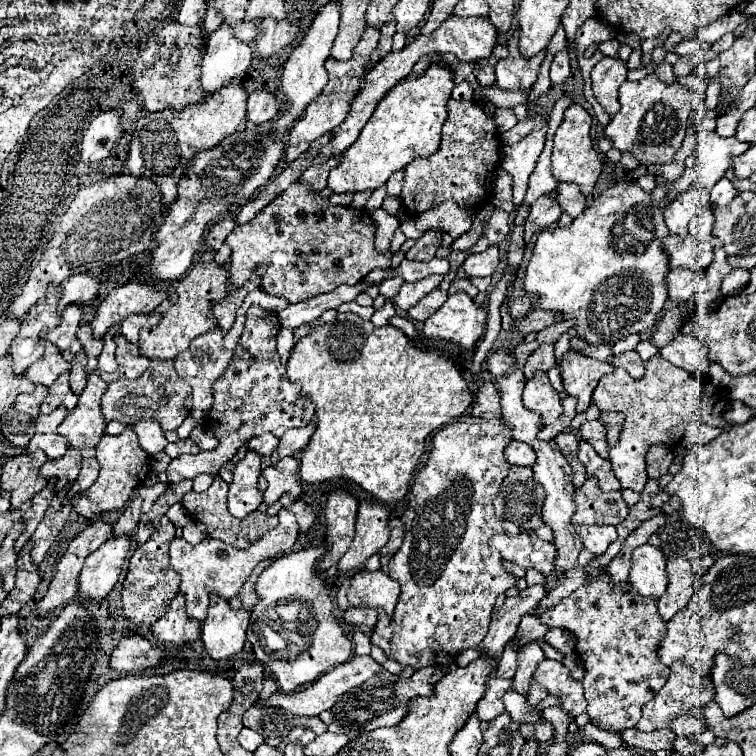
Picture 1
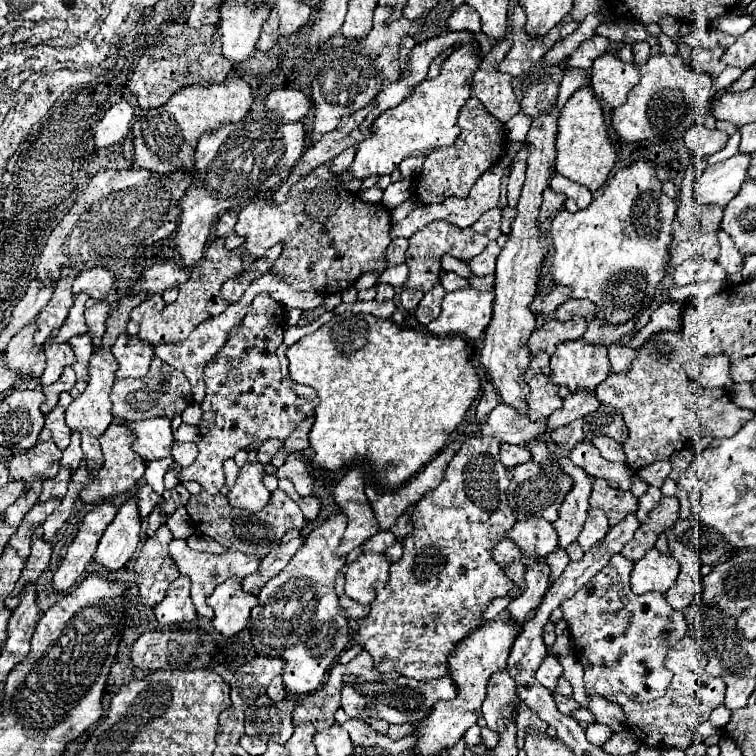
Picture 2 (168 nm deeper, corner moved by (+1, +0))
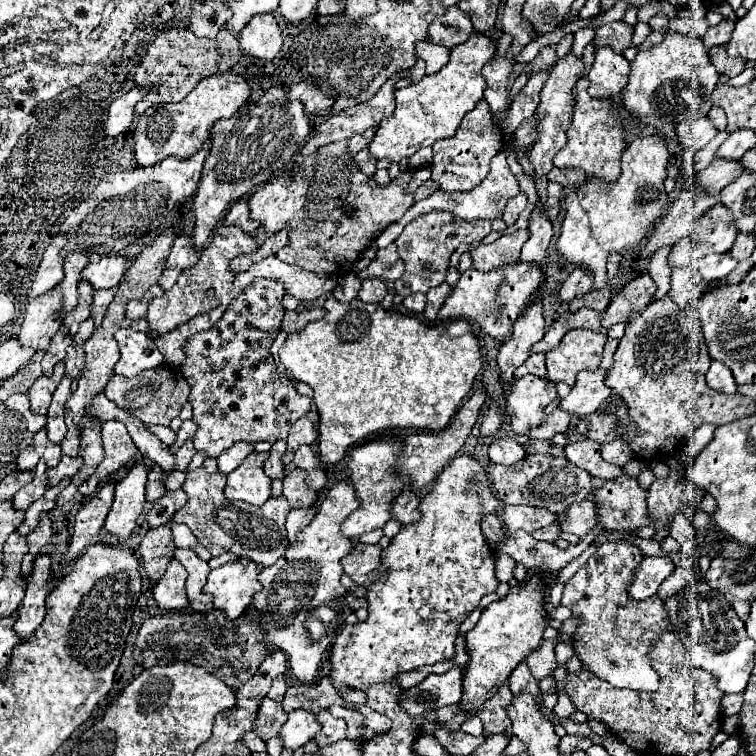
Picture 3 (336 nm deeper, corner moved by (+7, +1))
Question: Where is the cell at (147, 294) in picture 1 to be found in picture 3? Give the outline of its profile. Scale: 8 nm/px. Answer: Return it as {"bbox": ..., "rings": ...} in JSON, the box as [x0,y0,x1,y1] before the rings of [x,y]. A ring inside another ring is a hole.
{"bbox":[165,235,199,271],"rings":[[[179,235],[175,241],[173,241],[173,247],[165,259],[165,267],[167,269],[173,269],[173,267],[179,267],[181,271],[193,267],[199,259],[199,251],[193,247],[191,239],[187,235]]]}

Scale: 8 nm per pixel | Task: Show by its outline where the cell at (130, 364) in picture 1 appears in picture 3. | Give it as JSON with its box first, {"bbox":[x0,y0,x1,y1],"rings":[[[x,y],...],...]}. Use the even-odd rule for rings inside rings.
{"bbox":[115,327,163,377],"rings":[[[121,327],[115,333],[115,339],[121,351],[121,359],[115,365],[117,375],[135,377],[145,369],[155,369],[163,363],[163,355],[147,333],[133,331],[131,327]]]}

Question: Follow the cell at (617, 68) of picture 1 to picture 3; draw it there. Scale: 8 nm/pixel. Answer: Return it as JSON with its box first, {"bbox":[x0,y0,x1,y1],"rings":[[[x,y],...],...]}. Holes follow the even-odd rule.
{"bbox":[589,47,629,97],"rings":[[[609,47],[595,49],[595,61],[589,73],[591,97],[613,97],[623,91],[629,79],[629,61]]]}

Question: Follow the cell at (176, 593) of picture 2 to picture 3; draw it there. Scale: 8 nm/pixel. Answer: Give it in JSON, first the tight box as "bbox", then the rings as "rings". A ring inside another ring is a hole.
{"bbox":[153,559,189,611],"rings":[[[173,559],[167,565],[163,579],[153,589],[155,601],[163,611],[179,611],[187,607],[189,601],[185,595],[185,579],[187,579],[187,571],[183,569],[181,563]]]}

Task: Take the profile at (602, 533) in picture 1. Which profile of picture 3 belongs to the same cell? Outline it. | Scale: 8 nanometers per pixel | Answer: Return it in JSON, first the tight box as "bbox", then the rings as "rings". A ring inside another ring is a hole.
{"bbox":[561,499,597,537],"rings":[[[585,499],[581,503],[573,503],[565,511],[565,519],[561,521],[561,531],[573,533],[577,537],[585,537],[589,531],[593,531],[595,523],[597,523],[595,505],[589,499]]]}

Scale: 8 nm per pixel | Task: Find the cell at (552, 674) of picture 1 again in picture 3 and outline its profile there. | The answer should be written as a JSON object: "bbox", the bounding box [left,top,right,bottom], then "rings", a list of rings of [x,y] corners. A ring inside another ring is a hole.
{"bbox":[525,641,557,681],"rings":[[[541,641],[541,645],[529,653],[529,657],[525,659],[529,669],[531,669],[531,675],[537,679],[537,681],[543,681],[545,677],[549,677],[555,667],[557,667],[557,661],[555,661],[555,645],[557,641]]]}

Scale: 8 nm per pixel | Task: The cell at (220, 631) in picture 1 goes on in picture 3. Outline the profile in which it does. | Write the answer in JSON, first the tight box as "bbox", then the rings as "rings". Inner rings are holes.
{"bbox":[203,559,261,619],"rings":[[[247,559],[227,563],[209,573],[203,593],[213,595],[215,609],[223,611],[227,619],[237,619],[251,605],[251,599],[261,591],[257,581],[257,565]]]}

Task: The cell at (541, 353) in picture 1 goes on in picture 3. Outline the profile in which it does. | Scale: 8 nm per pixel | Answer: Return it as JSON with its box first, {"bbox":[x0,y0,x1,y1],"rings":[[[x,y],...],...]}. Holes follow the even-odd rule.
{"bbox":[515,353,545,379],"rings":[[[533,353],[521,367],[515,369],[515,379],[523,377],[523,375],[537,375],[537,377],[545,377],[545,355],[543,353]]]}

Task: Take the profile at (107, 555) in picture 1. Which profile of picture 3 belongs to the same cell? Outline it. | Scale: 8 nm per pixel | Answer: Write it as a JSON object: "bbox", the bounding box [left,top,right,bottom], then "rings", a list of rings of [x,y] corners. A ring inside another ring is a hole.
{"bbox":[103,465,147,541],"rings":[[[135,465],[127,473],[127,477],[121,483],[117,483],[115,499],[103,527],[105,533],[111,535],[113,539],[125,541],[127,537],[131,537],[137,519],[143,511],[145,481],[147,481],[147,469],[143,465]]]}

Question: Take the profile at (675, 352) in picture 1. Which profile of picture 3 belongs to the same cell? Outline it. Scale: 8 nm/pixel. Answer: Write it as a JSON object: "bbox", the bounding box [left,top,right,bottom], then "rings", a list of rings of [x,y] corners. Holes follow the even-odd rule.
{"bbox":[705,361,737,393],"rings":[[[711,361],[711,367],[709,367],[705,379],[707,379],[707,385],[715,391],[721,391],[721,393],[735,393],[737,391],[731,371],[721,361]]]}

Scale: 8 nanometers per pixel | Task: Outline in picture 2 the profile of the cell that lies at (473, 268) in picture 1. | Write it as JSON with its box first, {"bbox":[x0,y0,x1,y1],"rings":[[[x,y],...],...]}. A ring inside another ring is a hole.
{"bbox":[469,236,507,276],"rings":[[[499,236],[497,240],[493,240],[481,254],[477,254],[471,262],[469,262],[469,268],[475,276],[487,276],[487,274],[493,274],[495,272],[495,260],[499,256],[499,252],[503,250],[503,244],[507,242],[507,236]]]}

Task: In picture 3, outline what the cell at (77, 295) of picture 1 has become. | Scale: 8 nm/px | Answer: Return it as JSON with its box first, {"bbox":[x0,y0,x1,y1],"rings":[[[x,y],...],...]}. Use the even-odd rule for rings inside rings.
{"bbox":[81,255,127,289],"rings":[[[106,255],[99,261],[91,261],[81,271],[81,279],[91,283],[93,289],[113,289],[127,271],[127,263],[127,258],[121,255]]]}

